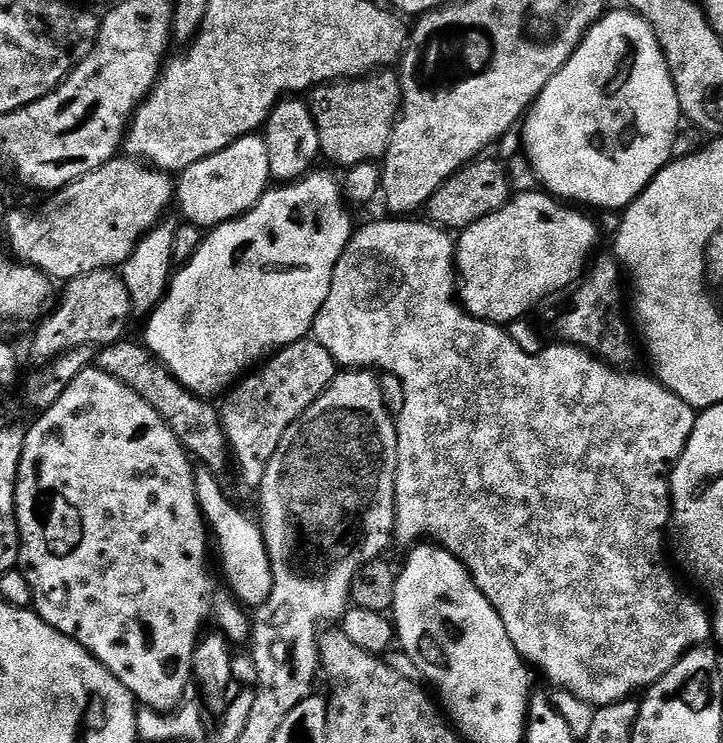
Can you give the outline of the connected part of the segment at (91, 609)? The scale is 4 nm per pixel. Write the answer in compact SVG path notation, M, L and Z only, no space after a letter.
M98 366L82 370L53 404L39 413L36 425L24 433L24 449L16 479L16 521L20 531L19 571L32 587L32 608L54 630L79 642L99 664L106 666L130 690L143 707L161 714L171 713L185 703L188 687L193 687L192 663L196 645L205 631L204 623L213 616L220 623L219 631L233 645L247 641L252 634L252 625L247 611L227 591L216 592L216 580L208 573L208 542L210 529L200 512L195 496L194 460L150 403L143 400L130 386L115 376L104 373Z

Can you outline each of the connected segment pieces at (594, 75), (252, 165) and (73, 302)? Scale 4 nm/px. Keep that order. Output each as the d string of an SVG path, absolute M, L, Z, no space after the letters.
M621 6L617 12L615 10L605 12L593 25L592 29L584 35L584 41L578 46L578 50L574 50L574 54L566 62L566 66L562 66L562 70L558 70L558 74L554 74L554 78L550 78L550 82L544 87L540 97L528 109L526 119L522 124L523 128L525 148L523 148L523 151L526 153L528 161L534 166L537 181L553 197L564 202L575 202L577 205L589 204L592 208L617 208L617 210L623 210L628 205L633 204L642 194L644 187L672 160L674 138L682 128L682 113L678 102L678 94L674 90L672 75L668 69L666 58L662 54L662 46L658 46L658 38L651 26L636 12L624 6Z
M253 134L234 141L226 150L218 150L218 154L202 158L202 162L194 162L194 166L179 173L174 184L174 200L178 208L180 204L180 212L187 223L211 230L249 212L264 197L271 180L266 142L263 135Z
M103 268L67 281L58 296L58 303L35 325L36 337L32 340L32 356L36 360L51 362L63 352L78 346L109 346L123 341L128 319L134 316L130 290L119 271Z

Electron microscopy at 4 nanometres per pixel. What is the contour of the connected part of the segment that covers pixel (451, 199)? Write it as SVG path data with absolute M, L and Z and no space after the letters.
M477 158L470 164L464 165L459 172L444 183L428 199L426 205L427 219L437 228L445 230L463 230L474 222L502 210L513 195L512 187L508 181L508 169L503 163L489 158Z

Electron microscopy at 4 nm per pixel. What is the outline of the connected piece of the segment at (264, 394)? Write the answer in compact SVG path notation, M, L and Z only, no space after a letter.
M305 338L269 356L223 397L224 405L220 404L218 408L221 426L224 428L228 442L228 451L234 461L234 470L236 466L236 472L246 487L252 490L259 489L262 478L266 474L266 466L270 458L274 458L274 450L278 450L278 442L282 442L282 434L286 434L286 430L290 430L290 426L299 420L301 414L328 389L337 371L338 365L330 350L326 350L326 346L319 344L315 338Z

